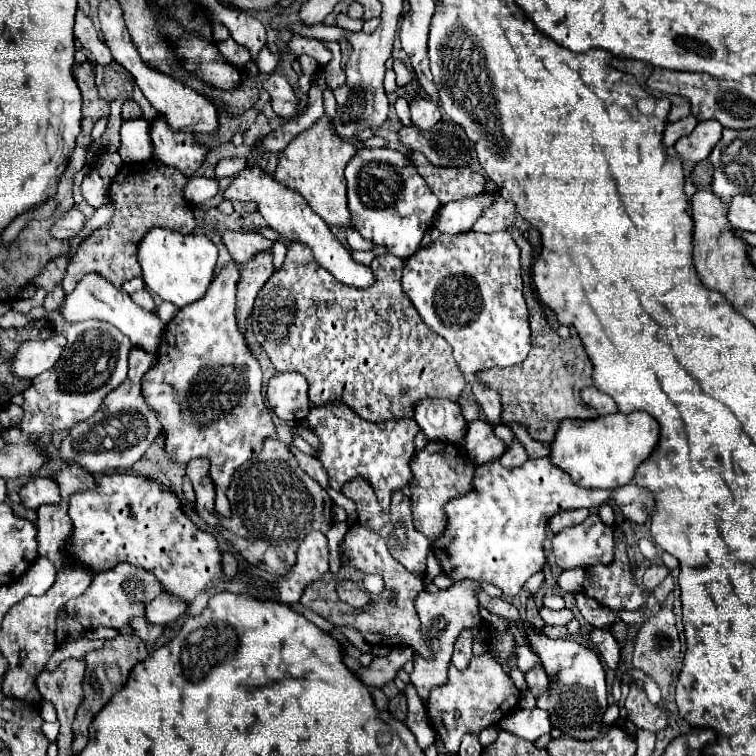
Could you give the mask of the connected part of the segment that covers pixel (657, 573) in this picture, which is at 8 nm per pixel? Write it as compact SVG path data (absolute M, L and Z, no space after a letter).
M660 563L648 565L646 571L644 571L644 587L646 587L648 591L652 591L668 573L670 573L670 571L668 571L664 565L660 565Z

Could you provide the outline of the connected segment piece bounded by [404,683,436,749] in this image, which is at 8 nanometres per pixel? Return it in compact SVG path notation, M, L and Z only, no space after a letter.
M412 683L406 685L404 695L406 695L406 699L408 699L408 715L406 715L406 721L404 721L404 723L406 723L406 727L416 735L418 745L420 745L422 749L426 749L426 747L434 745L434 741L436 741L434 731L432 731L430 725L428 725L426 707L424 707L422 699L418 697L416 687L414 687Z

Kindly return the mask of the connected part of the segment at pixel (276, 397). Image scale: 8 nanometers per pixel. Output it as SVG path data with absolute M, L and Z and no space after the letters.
M280 373L268 381L266 399L282 421L302 421L308 415L308 383L300 373Z

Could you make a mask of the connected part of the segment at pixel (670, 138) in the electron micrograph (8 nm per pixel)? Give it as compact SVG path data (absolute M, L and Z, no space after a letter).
M690 115L690 117L684 117L682 121L676 121L672 125L668 125L668 129L664 131L664 147L670 149L682 135L690 135L690 131L696 127L696 119Z

